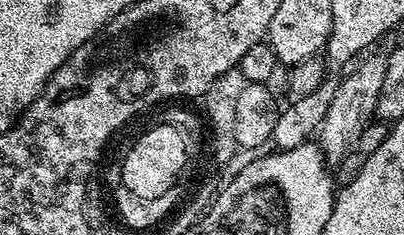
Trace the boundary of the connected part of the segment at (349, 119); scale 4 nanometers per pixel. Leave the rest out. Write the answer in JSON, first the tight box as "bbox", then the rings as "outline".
{"bbox":[315,56,388,166],"outline":[[[388,56],[369,57],[358,69],[350,68],[344,78],[337,82],[335,99],[331,99],[331,107],[327,107],[327,115],[323,115],[321,128],[315,137],[321,147],[321,154],[330,166],[340,165],[342,159],[349,154],[353,144],[363,135],[363,131],[374,120],[377,114],[379,95],[383,89],[383,75],[387,75]]]}

